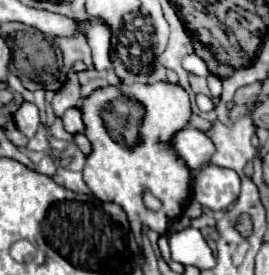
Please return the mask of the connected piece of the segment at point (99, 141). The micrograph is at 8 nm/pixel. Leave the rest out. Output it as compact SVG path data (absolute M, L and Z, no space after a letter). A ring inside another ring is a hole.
M169 82L133 86L119 84L97 90L91 98L85 100L81 112L87 128L87 138L91 142L91 154L87 156L83 176L93 196L101 202L119 204L127 212L131 222L139 220L141 224L145 224L147 208L143 204L143 190L147 188L163 202L161 210L149 212L149 228L157 230L159 234L167 234L167 228L171 228L173 220L181 216L189 198L189 170L185 168L184 161L175 156L167 146L169 136L181 130L191 118L189 94L181 86ZM113 96L133 96L133 100L141 100L141 104L145 104L145 124L141 124L141 140L137 140L137 148L121 148L121 144L113 144L113 140L109 140L109 132L101 112L104 106L113 100Z

